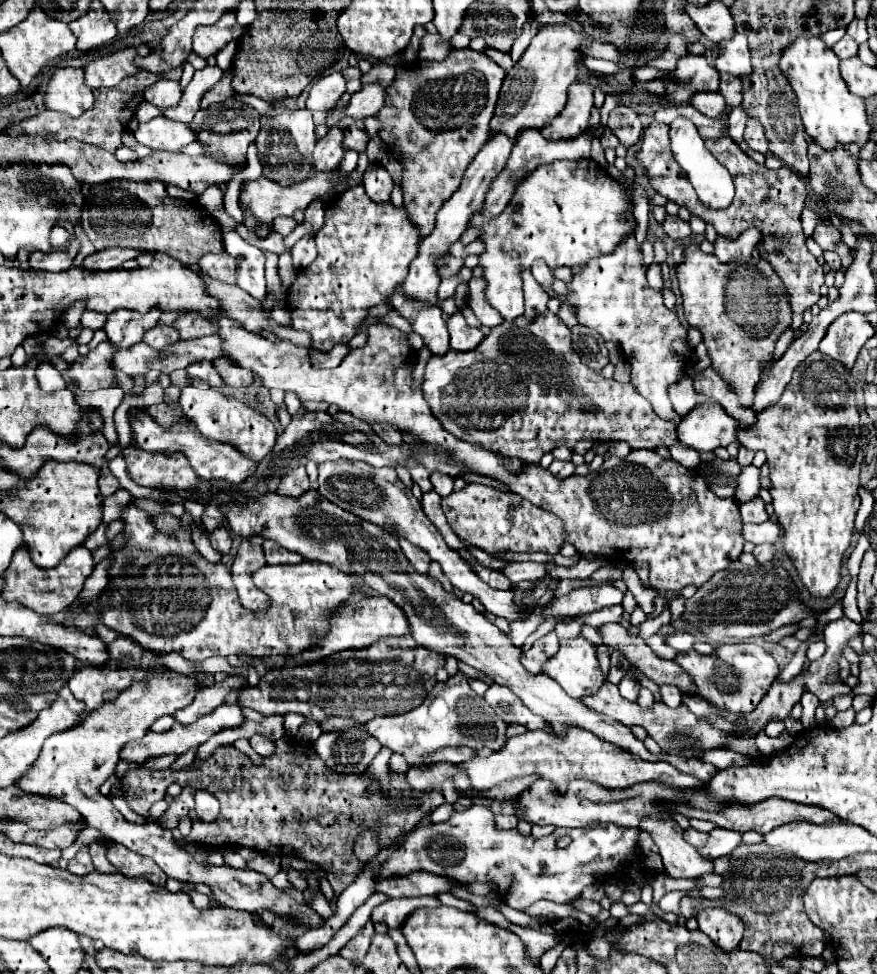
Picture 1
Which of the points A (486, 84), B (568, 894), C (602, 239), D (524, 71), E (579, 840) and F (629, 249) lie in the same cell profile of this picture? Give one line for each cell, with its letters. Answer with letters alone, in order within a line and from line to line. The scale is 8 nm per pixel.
A
B E
C
D
F

